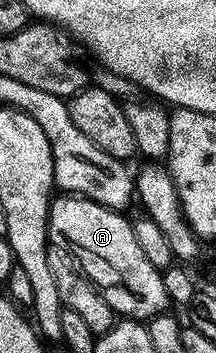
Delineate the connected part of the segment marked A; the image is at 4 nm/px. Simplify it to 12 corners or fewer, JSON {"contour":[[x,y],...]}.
{"contour":[[51,202],[50,244],[120,318],[168,312],[164,274],[124,214]]}

